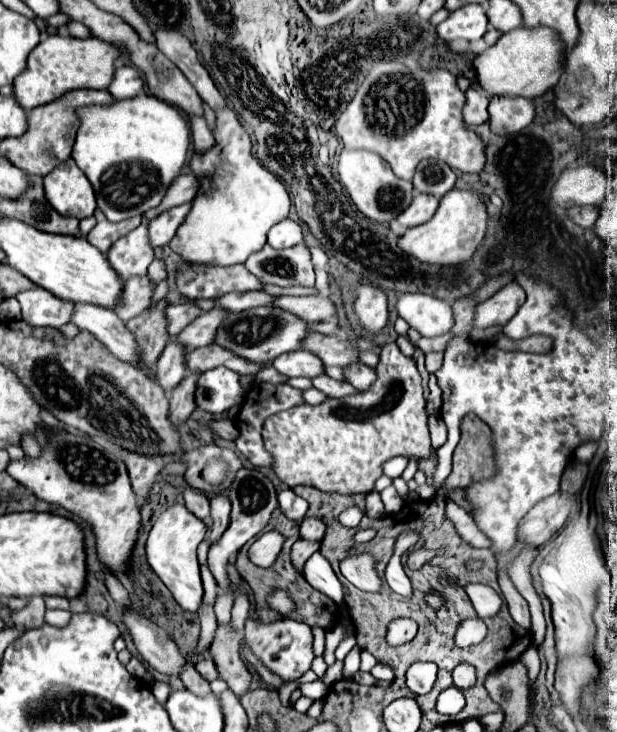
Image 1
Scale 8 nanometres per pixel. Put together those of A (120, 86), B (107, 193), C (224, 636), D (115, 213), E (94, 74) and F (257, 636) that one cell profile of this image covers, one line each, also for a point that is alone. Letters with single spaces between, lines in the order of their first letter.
A
B D
C
E
F

